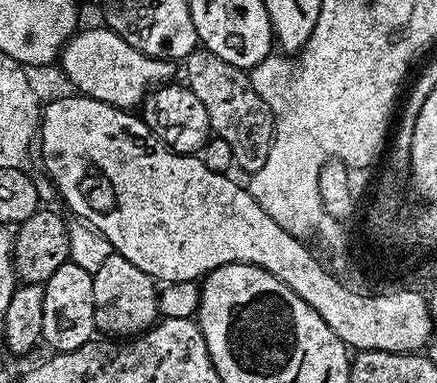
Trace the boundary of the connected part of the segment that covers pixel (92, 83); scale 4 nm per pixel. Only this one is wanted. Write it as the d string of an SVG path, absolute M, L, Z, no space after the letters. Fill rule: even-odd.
M106 25L92 27L89 31L77 30L60 52L58 66L65 71L81 95L89 95L115 107L136 109L143 104L144 96L154 85L163 85L177 74L178 67L171 59L151 59L146 53L134 49L118 33Z

